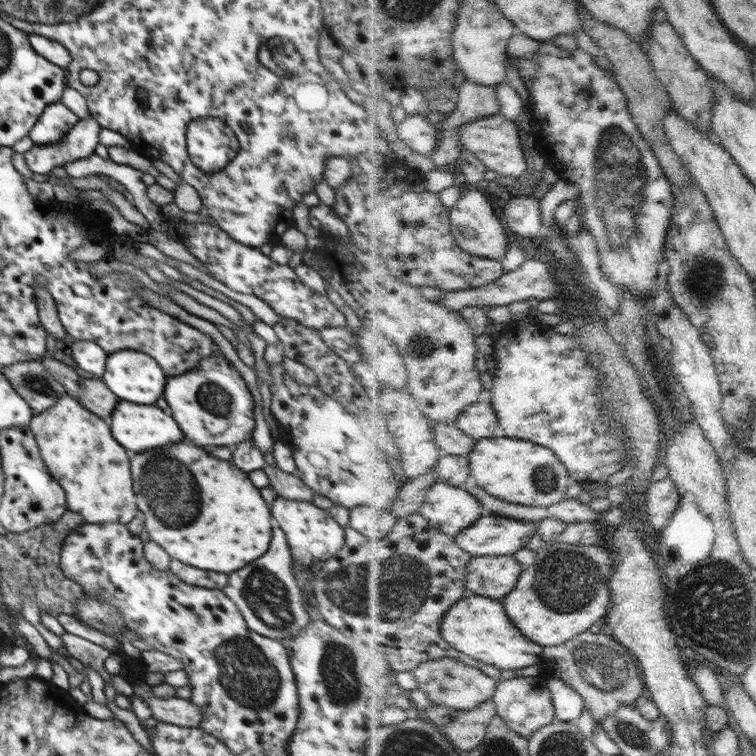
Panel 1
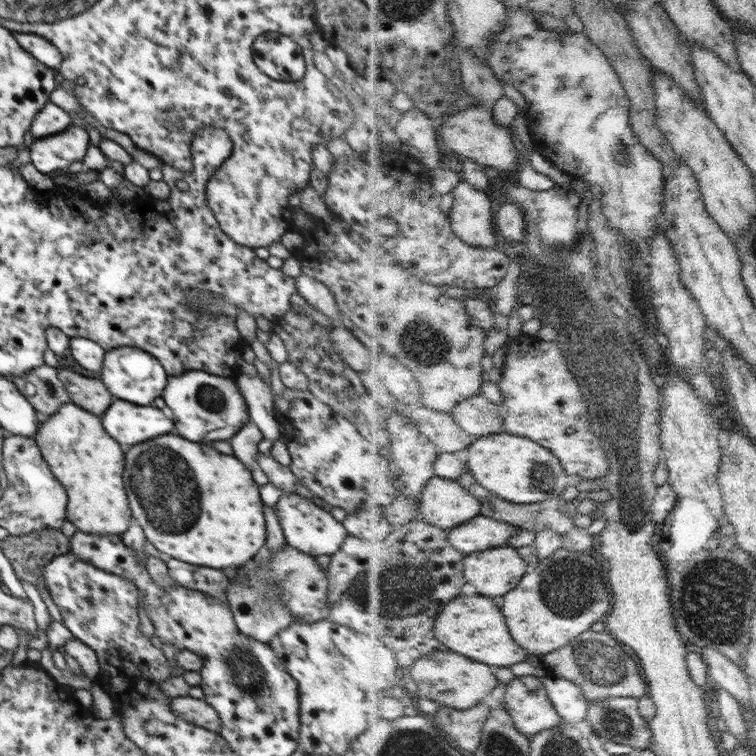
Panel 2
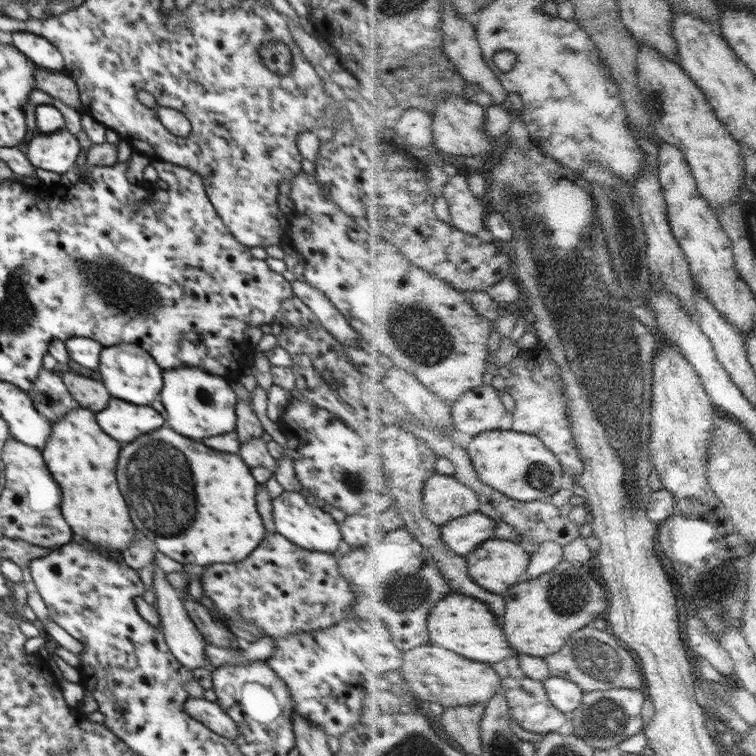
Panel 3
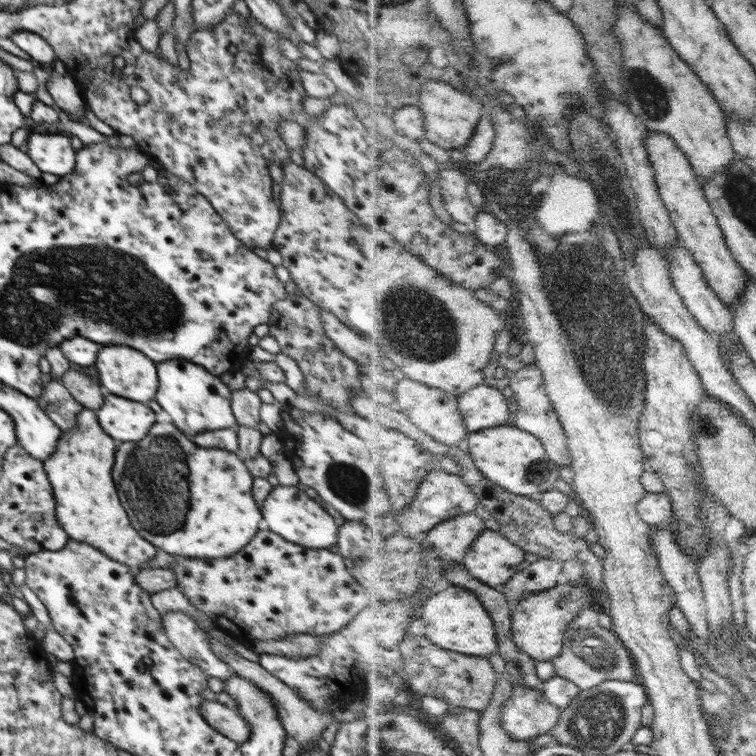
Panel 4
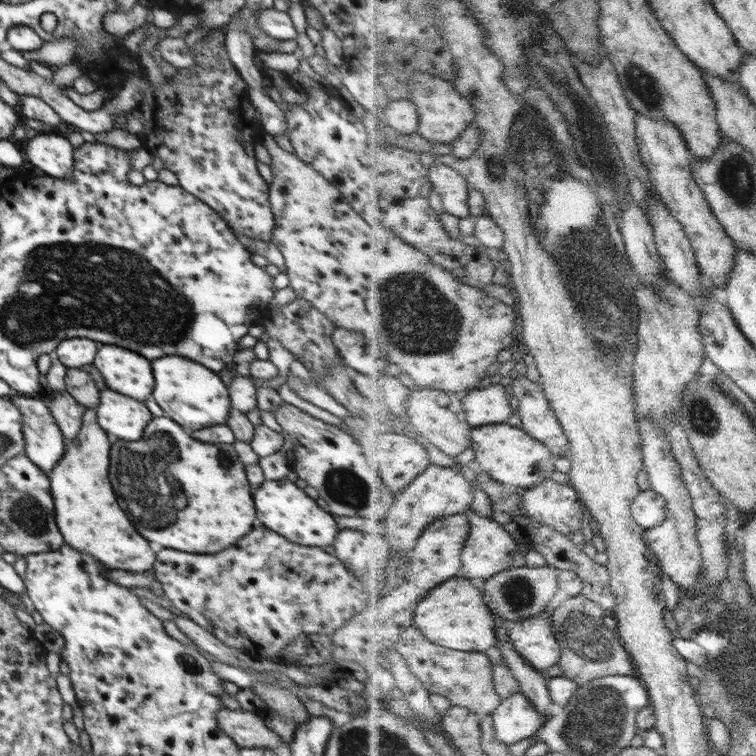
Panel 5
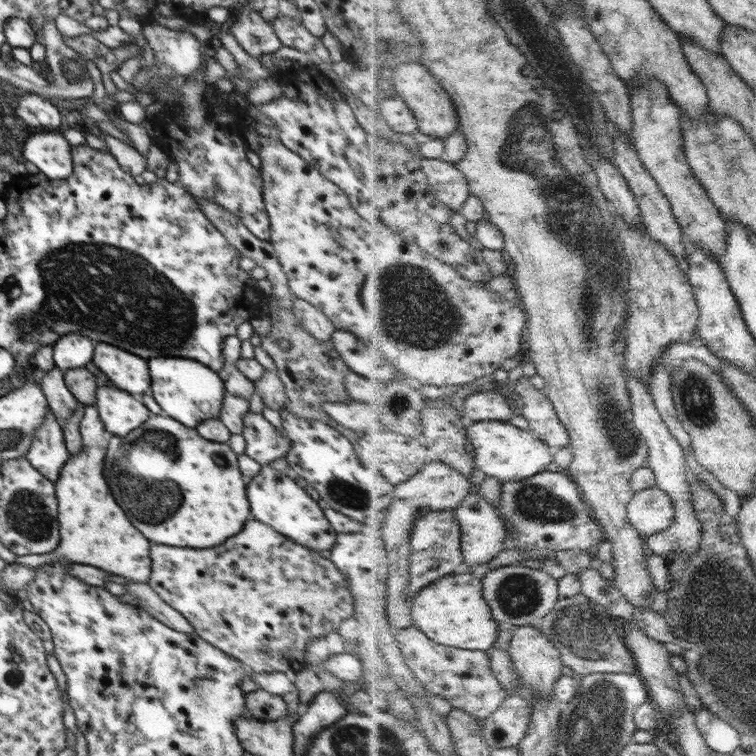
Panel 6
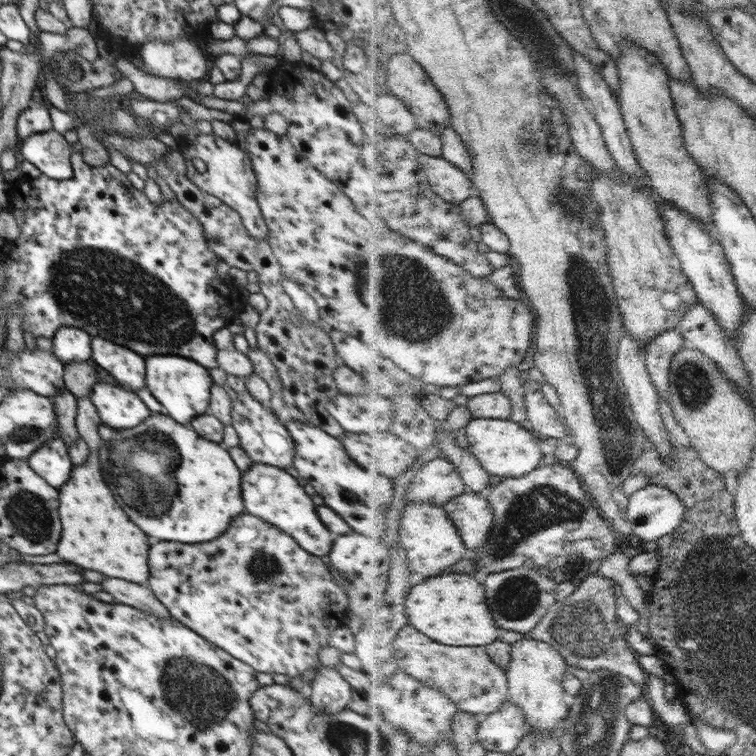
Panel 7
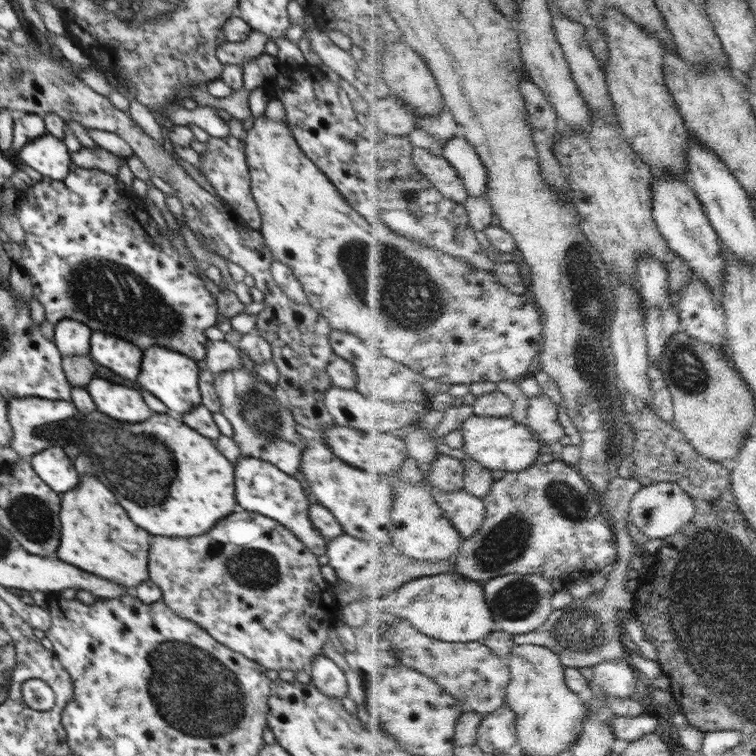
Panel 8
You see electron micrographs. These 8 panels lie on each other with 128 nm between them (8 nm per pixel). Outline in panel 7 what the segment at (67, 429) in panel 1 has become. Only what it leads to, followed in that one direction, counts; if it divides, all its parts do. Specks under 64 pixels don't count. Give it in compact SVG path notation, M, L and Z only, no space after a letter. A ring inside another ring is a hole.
M76 398L77 415L75 425L89 448L86 462L73 465L68 480L59 488L59 517L61 537L57 544L57 554L65 562L86 570L102 572L106 577L124 579L128 582L147 585L149 578L148 536L136 528L126 512L116 504L112 492L100 474L100 454L102 438L98 433L100 418L90 398Z

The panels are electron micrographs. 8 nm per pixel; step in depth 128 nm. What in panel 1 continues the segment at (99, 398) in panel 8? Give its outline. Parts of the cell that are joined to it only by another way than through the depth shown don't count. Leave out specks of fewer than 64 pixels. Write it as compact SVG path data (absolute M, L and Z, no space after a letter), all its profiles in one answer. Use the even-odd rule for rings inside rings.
M120 402L116 406L116 410L112 412L112 436L128 450L134 452L144 452L144 450L156 450L162 446L170 446L174 442L180 442L182 430L178 428L178 424L172 420L172 416L164 414L160 408L156 406L142 406L142 404L132 404L132 402Z

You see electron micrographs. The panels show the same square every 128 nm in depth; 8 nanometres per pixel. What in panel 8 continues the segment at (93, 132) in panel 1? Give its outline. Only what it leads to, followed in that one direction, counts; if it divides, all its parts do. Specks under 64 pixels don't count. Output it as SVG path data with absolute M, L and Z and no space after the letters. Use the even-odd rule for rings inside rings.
M50 134L28 142L20 152L23 165L28 165L50 180L64 181L72 164L66 144Z

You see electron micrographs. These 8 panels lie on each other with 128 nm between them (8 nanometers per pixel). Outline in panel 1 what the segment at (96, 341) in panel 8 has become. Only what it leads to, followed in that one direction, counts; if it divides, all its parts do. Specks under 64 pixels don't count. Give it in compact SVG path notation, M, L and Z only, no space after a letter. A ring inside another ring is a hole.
M118 350L108 355L106 386L120 398L134 404L154 404L166 384L159 363L137 350Z

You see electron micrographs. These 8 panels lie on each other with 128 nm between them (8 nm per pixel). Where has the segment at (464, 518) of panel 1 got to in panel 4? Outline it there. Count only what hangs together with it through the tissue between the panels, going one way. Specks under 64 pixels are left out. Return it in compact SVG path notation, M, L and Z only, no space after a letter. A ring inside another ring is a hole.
M437 467L420 485L414 502L405 510L395 512L397 522L400 524L398 529L411 537L418 538L422 533L435 529L441 522L463 514L474 513L480 504L481 500L479 494L476 494L475 487L462 478L462 475L450 474L447 470Z

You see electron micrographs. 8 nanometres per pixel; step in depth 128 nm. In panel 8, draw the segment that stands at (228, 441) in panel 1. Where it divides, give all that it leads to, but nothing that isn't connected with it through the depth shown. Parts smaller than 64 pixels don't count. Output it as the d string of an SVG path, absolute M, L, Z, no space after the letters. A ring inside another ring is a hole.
M152 346L152 348L144 350L144 360L142 360L142 370L140 370L138 382L142 388L146 388L158 400L162 400L173 415L176 414L176 417L180 417L182 414L192 411L195 406L202 404L199 387L200 373L194 359L170 350L168 347Z

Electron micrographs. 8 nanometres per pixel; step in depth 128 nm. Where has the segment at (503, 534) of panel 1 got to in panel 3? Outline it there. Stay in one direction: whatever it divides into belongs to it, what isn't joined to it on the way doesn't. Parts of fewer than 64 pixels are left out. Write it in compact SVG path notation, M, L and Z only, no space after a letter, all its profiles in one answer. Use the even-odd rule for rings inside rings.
M481 511L457 518L442 526L444 540L463 557L496 536L498 521Z

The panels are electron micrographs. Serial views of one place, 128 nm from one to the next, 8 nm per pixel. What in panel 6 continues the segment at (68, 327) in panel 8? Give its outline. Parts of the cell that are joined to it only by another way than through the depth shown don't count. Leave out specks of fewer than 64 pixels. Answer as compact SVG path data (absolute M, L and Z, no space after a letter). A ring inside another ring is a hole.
M65 334L52 347L55 366L62 371L86 366L94 352L92 340L80 334Z

